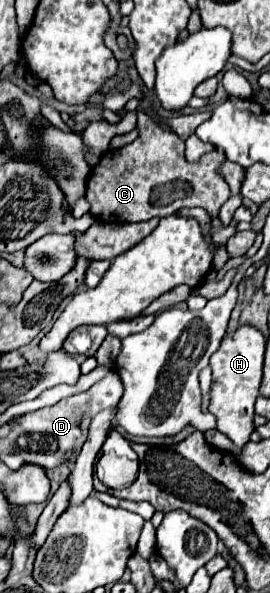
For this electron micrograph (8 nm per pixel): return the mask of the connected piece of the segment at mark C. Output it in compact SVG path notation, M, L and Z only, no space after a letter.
M139 112L139 138L117 150L107 150L87 180L87 200L97 220L125 224L165 218L179 208L201 206L217 214L231 196L227 182L219 176L219 164L225 160L221 150L207 152L197 162L185 160L185 142L171 130L161 128L151 116Z

